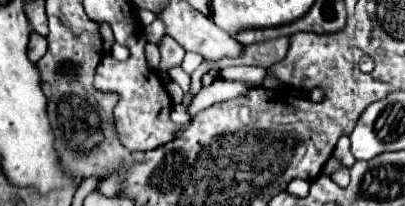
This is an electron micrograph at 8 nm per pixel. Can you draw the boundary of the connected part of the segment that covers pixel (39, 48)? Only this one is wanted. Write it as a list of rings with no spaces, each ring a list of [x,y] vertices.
[[[32,31],[30,33],[30,43],[28,43],[30,61],[38,61],[44,53],[46,53],[46,37],[42,37],[36,31]]]

